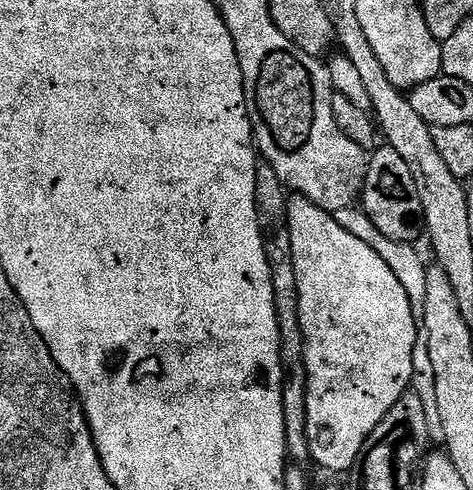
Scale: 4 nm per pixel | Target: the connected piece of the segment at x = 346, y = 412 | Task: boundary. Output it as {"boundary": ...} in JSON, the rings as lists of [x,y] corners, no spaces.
{"boundary":[[[292,195],[288,197],[288,217],[290,229],[290,242],[293,248],[294,271],[297,273],[297,295],[300,297],[300,325],[302,335],[304,336],[305,345],[305,369],[308,376],[306,383],[306,429],[308,431],[309,449],[311,458],[317,461],[324,469],[329,469],[332,473],[344,473],[353,468],[356,462],[360,460],[360,452],[366,443],[366,439],[370,435],[370,431],[374,431],[374,427],[378,427],[378,423],[382,423],[382,419],[386,419],[386,415],[390,411],[390,407],[394,407],[394,403],[398,403],[398,399],[402,399],[402,395],[409,392],[412,383],[412,372],[414,371],[414,347],[418,340],[418,318],[414,315],[414,311],[410,307],[410,295],[406,295],[406,287],[402,287],[402,283],[398,283],[398,275],[394,275],[394,271],[390,271],[390,267],[386,263],[386,259],[382,259],[382,255],[378,255],[378,251],[374,251],[374,247],[366,247],[366,243],[362,243],[362,239],[354,239],[354,235],[350,235],[350,231],[346,231],[342,227],[338,227],[335,216],[326,212],[322,207],[318,207],[309,197]]]}

